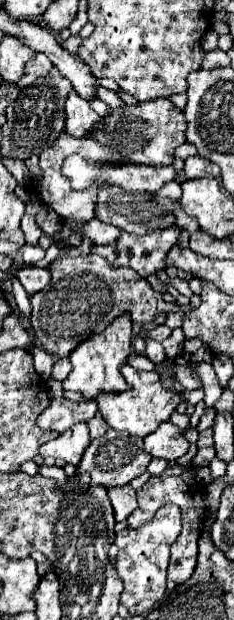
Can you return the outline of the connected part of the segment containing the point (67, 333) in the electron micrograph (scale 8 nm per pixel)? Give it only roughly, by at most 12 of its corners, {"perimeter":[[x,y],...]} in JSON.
{"perimeter":[[100,255],[54,259],[30,297],[38,345],[68,357],[116,315],[150,323],[166,303]]}

